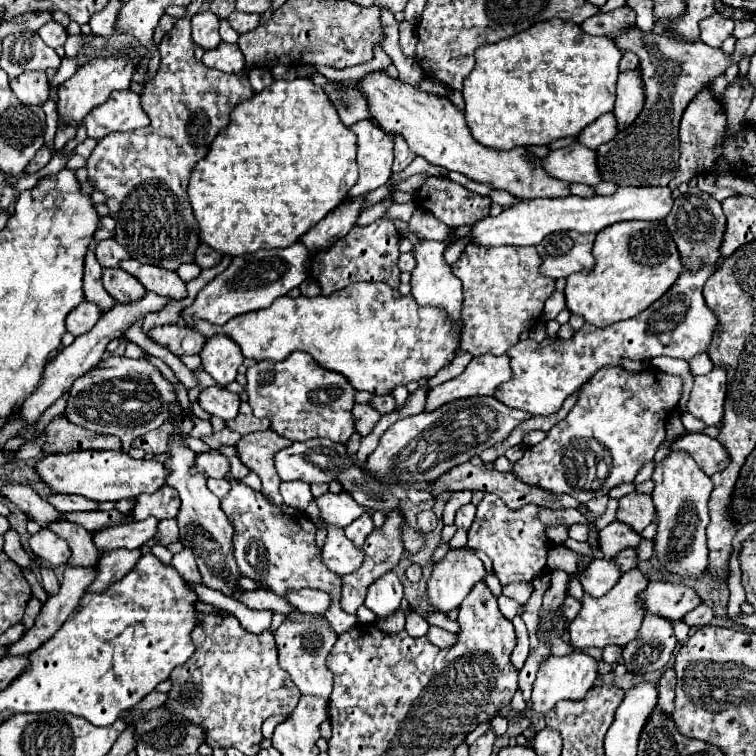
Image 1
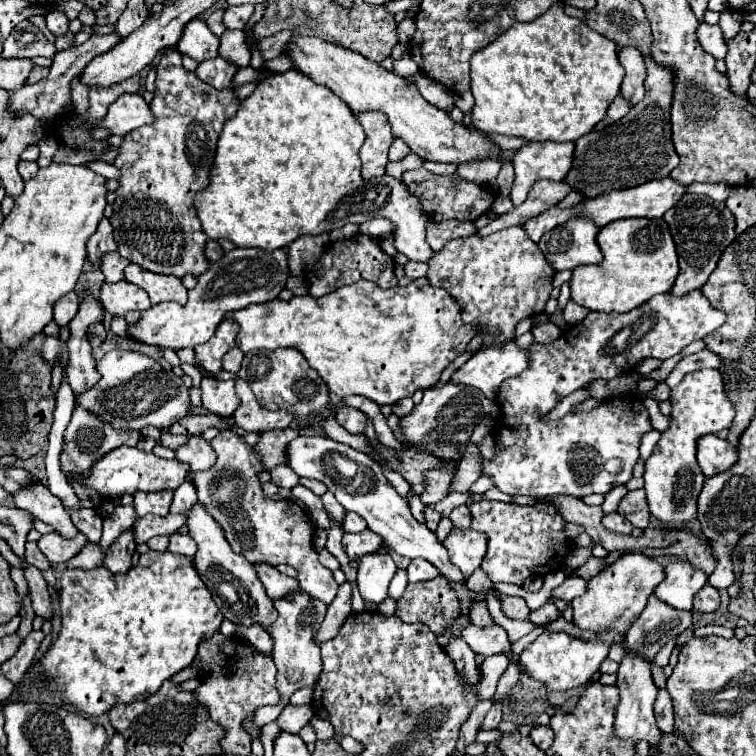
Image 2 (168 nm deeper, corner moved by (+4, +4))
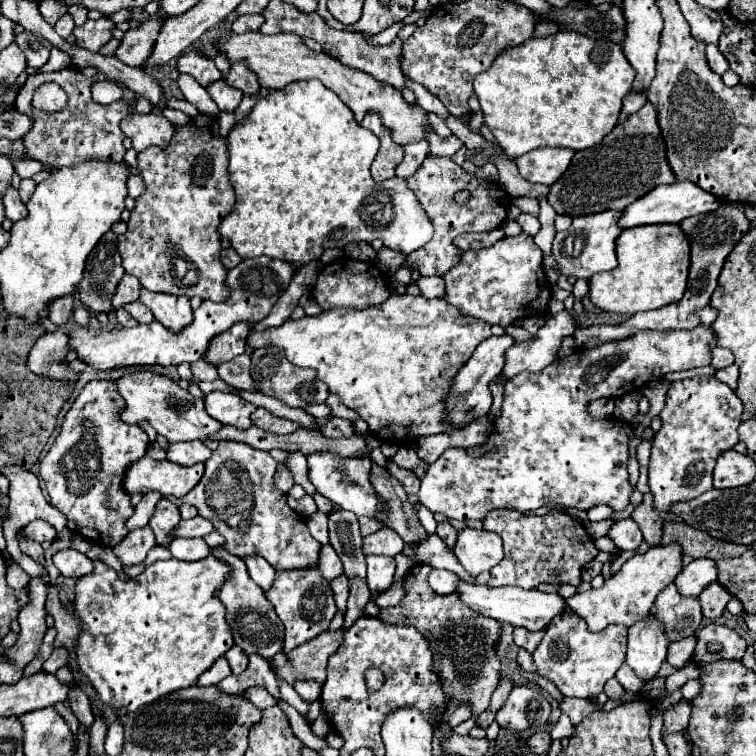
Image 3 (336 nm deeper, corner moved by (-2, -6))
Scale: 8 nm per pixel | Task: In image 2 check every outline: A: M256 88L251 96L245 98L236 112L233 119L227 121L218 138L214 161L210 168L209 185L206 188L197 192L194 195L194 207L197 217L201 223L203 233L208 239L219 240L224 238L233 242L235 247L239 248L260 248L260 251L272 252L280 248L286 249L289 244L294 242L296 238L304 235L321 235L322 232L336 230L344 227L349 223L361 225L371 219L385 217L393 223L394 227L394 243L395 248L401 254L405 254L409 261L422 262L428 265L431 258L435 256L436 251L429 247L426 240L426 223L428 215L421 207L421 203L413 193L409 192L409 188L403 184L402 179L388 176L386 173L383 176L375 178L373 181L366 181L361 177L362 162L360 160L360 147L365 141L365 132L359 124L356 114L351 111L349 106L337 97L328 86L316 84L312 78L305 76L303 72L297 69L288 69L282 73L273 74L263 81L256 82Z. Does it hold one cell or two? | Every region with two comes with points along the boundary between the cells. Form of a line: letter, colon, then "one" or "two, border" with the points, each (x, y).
A: one

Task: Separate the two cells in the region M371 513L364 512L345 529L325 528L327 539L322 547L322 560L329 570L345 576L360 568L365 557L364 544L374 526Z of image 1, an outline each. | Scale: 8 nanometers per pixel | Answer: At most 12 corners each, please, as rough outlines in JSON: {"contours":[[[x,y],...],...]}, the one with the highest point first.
{"contours":[[[366,511],[345,527],[345,536],[364,547],[373,531],[372,512]],[[326,527],[322,560],[339,576],[352,574],[365,557],[344,529]]]}

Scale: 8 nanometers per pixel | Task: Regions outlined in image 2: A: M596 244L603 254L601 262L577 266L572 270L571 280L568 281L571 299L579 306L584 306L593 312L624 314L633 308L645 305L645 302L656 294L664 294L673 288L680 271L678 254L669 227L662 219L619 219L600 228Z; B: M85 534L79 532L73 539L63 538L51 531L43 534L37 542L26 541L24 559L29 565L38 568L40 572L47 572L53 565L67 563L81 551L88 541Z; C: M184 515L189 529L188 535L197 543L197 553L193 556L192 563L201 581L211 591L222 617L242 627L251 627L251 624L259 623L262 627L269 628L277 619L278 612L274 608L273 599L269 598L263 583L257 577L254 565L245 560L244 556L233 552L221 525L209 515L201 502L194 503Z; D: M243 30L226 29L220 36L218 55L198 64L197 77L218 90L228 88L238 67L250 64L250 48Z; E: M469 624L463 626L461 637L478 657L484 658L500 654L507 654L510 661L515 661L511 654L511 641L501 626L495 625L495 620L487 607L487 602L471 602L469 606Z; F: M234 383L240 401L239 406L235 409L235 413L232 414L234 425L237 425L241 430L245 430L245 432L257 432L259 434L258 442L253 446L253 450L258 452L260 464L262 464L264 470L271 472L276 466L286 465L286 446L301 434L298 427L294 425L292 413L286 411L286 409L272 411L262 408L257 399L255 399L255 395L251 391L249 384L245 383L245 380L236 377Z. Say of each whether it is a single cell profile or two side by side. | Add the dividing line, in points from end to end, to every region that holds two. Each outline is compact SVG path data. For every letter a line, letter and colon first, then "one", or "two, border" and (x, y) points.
A: one
B: two, border (36, 542), (36, 546), (52, 566)
C: one
D: two, border (217, 55), (228, 59), (238, 66)
E: two, border (469, 623), (473, 623), (478, 627), (495, 625)
F: two, border (293, 425), (267, 429), (258, 433)

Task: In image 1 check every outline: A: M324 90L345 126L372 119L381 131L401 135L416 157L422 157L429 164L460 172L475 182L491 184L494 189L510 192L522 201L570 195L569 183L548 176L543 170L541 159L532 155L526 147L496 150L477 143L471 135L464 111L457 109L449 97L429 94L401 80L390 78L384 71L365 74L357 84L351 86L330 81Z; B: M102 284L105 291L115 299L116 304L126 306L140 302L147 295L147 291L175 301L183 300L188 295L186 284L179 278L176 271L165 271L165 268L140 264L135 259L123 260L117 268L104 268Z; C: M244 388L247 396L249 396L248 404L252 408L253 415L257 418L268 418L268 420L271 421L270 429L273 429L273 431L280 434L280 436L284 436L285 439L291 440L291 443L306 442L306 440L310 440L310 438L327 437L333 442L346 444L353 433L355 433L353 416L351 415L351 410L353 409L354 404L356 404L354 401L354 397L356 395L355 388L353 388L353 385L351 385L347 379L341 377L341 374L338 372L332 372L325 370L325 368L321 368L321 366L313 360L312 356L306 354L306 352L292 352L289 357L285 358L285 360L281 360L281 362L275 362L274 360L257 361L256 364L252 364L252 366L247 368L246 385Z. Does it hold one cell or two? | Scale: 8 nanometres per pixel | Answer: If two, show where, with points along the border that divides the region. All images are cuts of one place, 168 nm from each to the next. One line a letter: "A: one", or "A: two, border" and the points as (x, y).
A: two, border (356, 84), (357, 90), (366, 99), (370, 118)
B: two, border (119, 268), (133, 276), (146, 291)
C: one

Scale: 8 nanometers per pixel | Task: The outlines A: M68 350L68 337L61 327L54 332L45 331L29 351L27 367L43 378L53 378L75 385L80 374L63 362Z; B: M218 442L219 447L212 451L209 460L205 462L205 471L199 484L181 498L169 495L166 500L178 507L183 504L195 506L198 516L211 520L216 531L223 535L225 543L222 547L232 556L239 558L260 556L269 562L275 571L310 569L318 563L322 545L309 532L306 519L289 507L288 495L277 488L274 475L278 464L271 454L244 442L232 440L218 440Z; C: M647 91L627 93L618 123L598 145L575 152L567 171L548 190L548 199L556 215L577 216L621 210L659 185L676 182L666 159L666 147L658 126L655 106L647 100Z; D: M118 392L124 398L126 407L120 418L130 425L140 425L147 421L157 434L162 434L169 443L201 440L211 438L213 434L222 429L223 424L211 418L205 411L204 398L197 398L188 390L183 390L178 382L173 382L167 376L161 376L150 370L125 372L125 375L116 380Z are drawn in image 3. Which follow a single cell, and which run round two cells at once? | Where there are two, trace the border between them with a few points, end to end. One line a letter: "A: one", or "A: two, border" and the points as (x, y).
A: one
B: one
C: two, border (647, 102), (624, 121), (618, 123)
D: one

